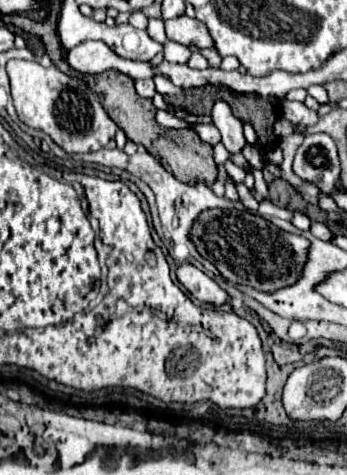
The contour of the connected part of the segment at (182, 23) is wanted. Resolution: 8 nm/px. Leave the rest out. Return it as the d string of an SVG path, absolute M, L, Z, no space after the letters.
M179 16L173 20L165 20L165 32L167 32L169 40L179 42L183 46L213 48L213 40L211 40L207 28L197 18Z

